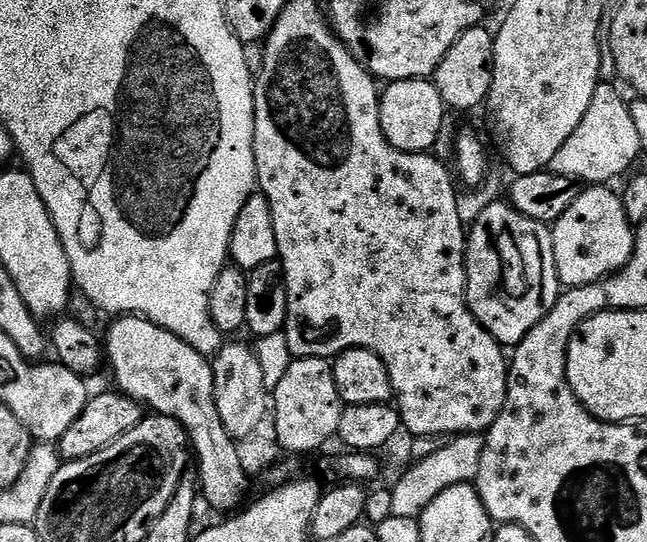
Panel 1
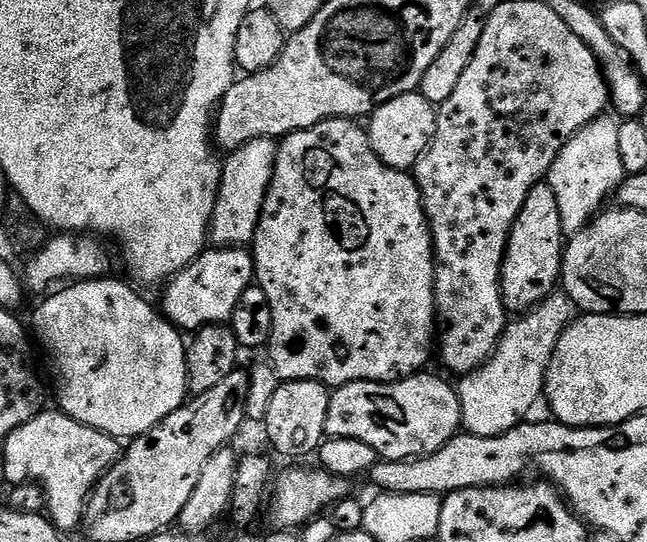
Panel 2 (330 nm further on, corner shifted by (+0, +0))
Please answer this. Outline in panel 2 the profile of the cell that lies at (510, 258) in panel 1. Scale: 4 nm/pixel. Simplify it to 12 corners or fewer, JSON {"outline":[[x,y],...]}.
{"outline":[[536,184],[514,222],[500,293],[509,313],[557,291],[558,198]]}

